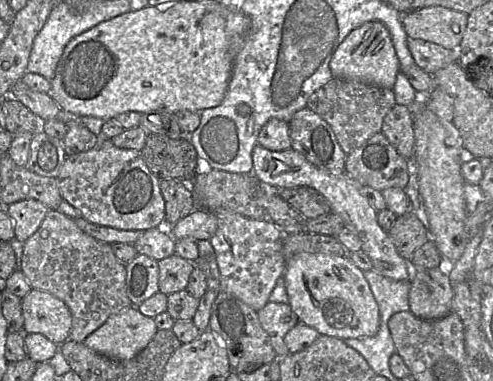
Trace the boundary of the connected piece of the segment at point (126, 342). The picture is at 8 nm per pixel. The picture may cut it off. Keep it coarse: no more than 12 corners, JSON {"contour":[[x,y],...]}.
{"contour":[[130,307],[83,343],[128,361],[157,332],[154,318]]}

